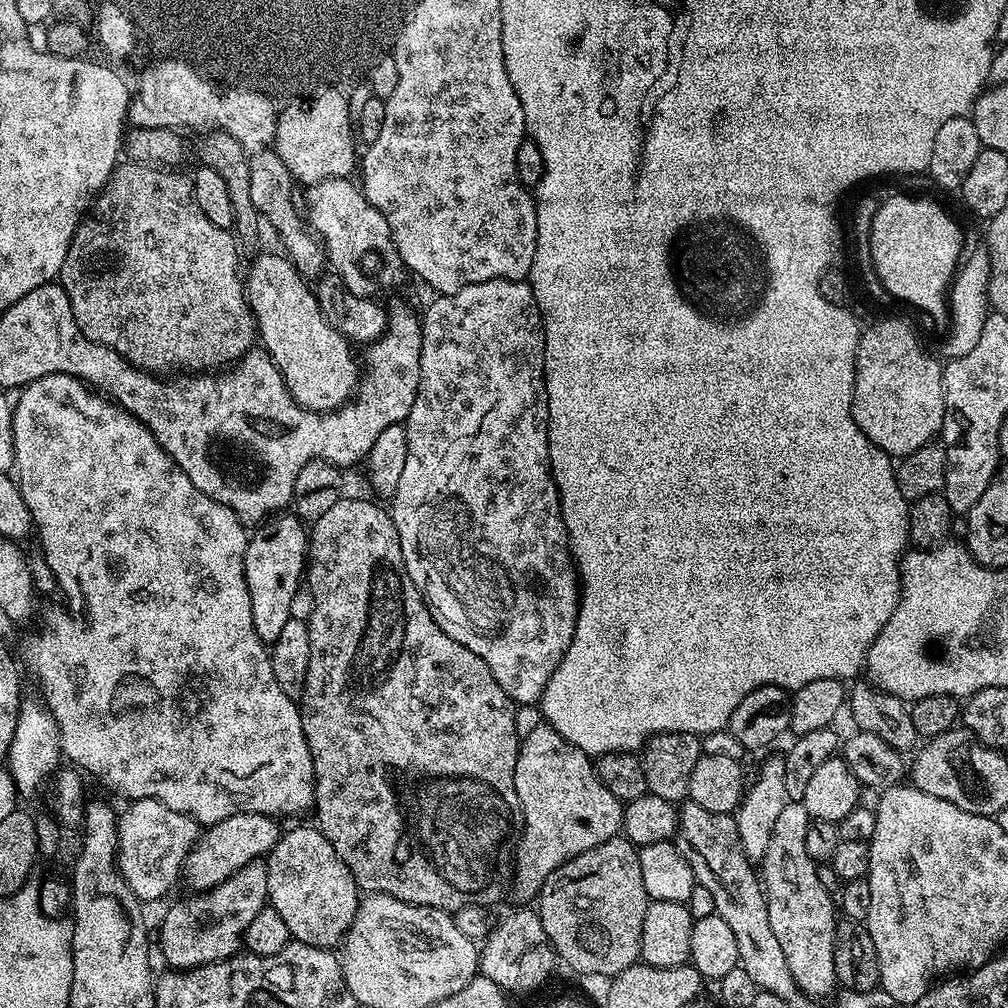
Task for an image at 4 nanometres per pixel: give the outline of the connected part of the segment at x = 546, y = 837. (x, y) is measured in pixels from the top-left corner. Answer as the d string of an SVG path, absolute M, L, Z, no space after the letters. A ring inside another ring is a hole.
M547 722L539 723L528 733L523 733L520 753L514 766L514 790L518 790L518 802L522 806L524 831L520 833L520 844L516 848L510 888L514 896L516 892L520 902L535 901L540 895L540 887L556 867L621 835L624 826L624 804L614 794L610 794L610 790L606 790L603 780L596 773L593 757L578 750L578 746L566 742L566 738L562 738L562 734L558 734L558 730L554 730Z

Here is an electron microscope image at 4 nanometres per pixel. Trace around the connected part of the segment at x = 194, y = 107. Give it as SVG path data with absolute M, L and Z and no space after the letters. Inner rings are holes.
M160 64L160 68L145 67L137 82L134 84L134 99L128 105L128 119L137 128L174 128L186 130L191 128L196 134L207 134L217 131L210 124L204 126L200 116L212 116L212 112L222 112L216 92L208 88L208 84L200 84L184 64ZM180 118L180 120L174 120Z

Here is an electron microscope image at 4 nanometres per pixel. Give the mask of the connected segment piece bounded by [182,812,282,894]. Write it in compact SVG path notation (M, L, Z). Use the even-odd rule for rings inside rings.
M235 812L222 822L211 825L188 855L188 862L182 873L183 883L188 883L193 893L208 892L214 886L226 882L226 878L238 874L242 866L267 857L282 835L282 828L276 824L279 823L266 814Z

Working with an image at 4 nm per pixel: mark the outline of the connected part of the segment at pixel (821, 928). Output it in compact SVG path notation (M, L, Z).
M790 802L778 814L778 822L774 822L774 834L770 836L770 846L762 861L762 883L764 885L764 897L768 900L768 913L770 914L770 926L774 930L774 938L778 938L778 946L782 946L782 954L786 954L786 966L794 978L801 992L805 992L813 998L825 998L837 991L838 981L834 970L834 958L832 950L836 943L836 924L832 920L832 908L834 912L834 896L828 893L826 885L820 881L816 873L817 861L806 854L806 830L808 829L809 814L804 809L803 803Z

